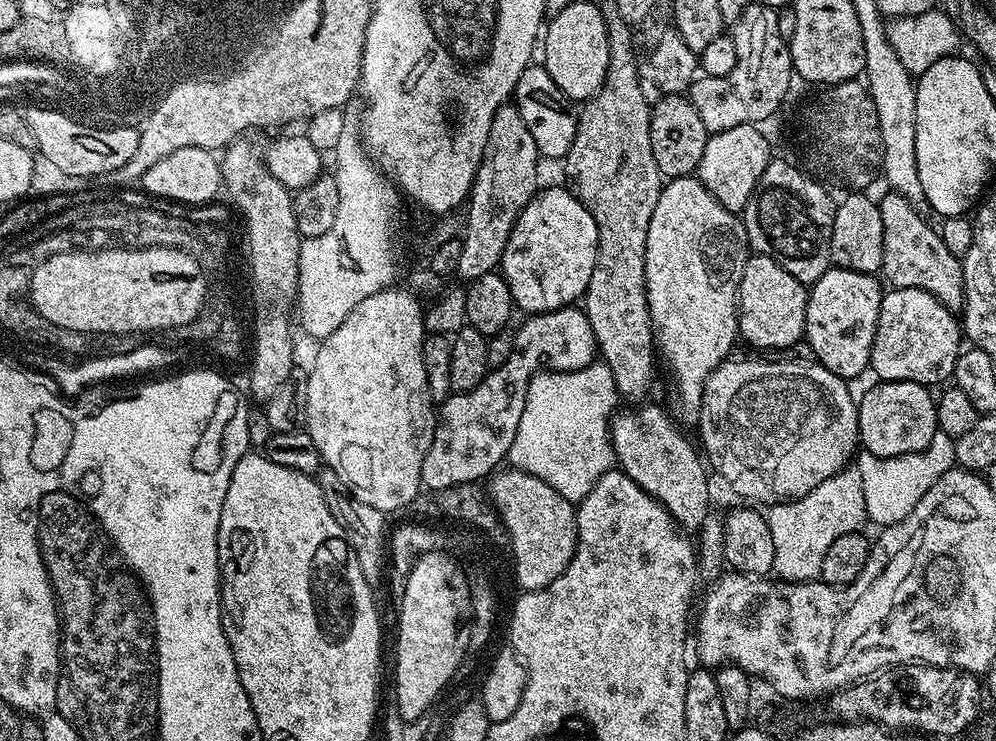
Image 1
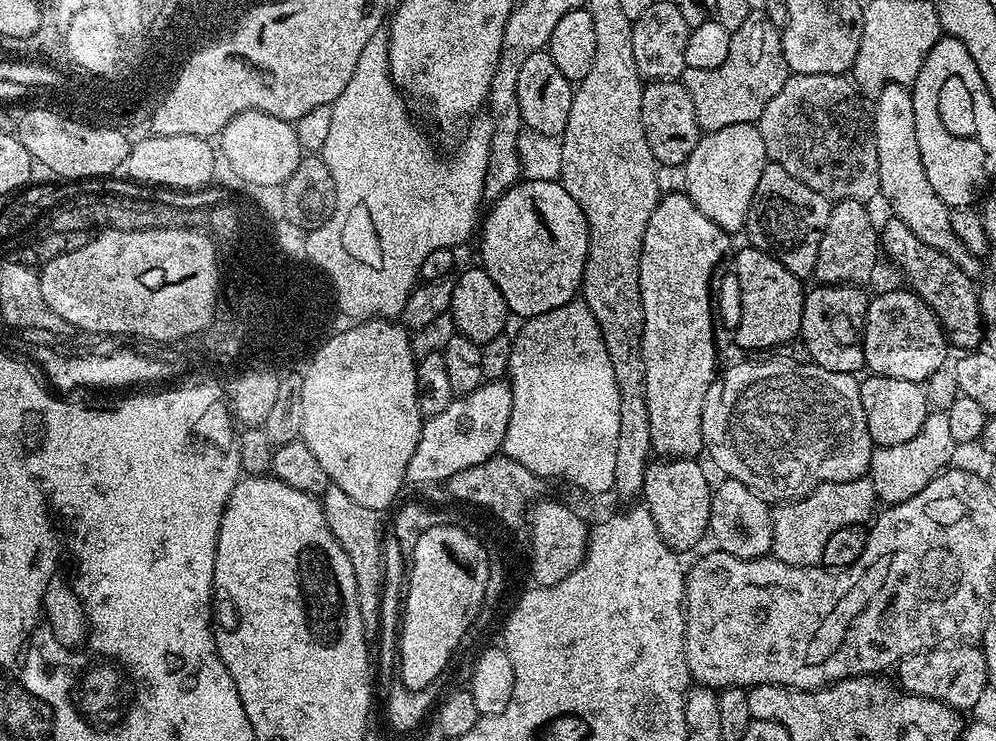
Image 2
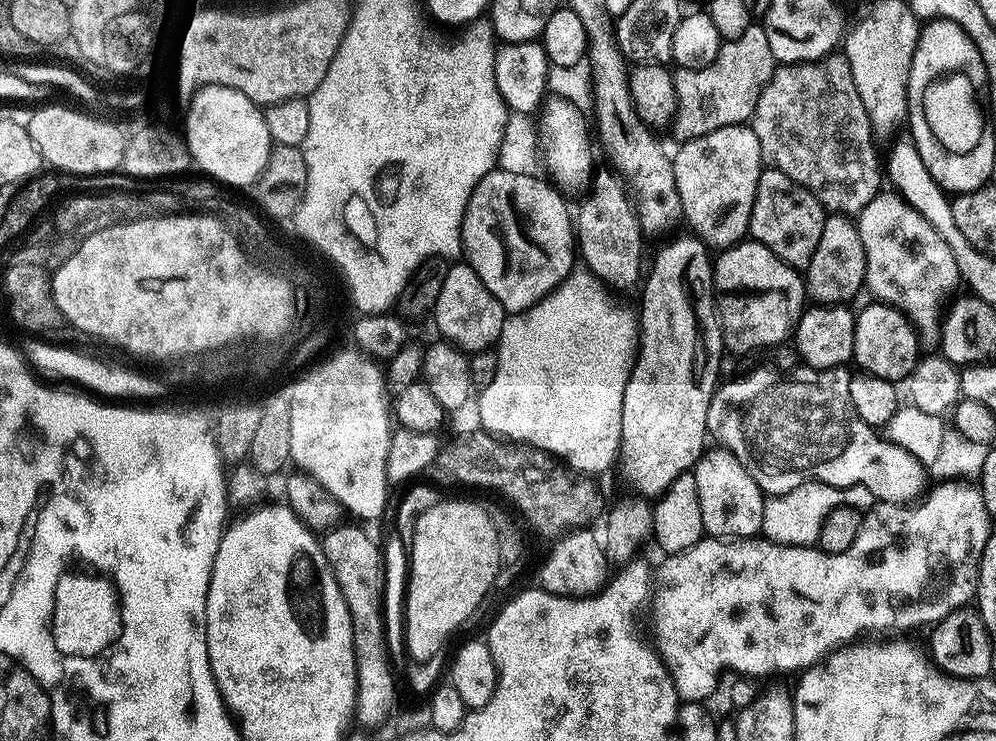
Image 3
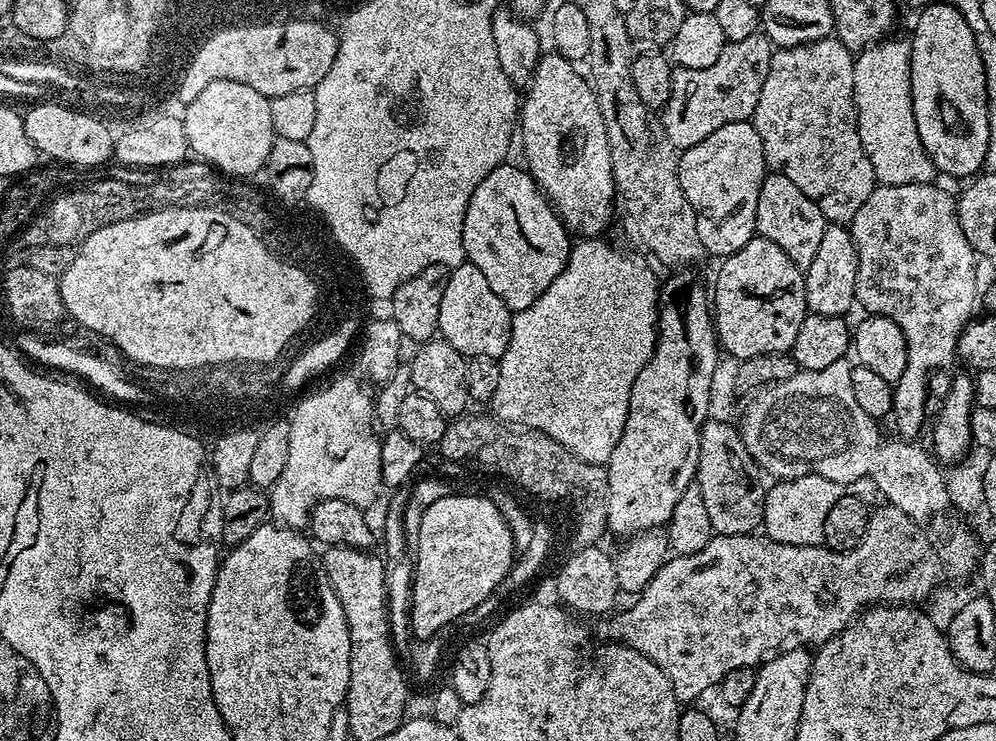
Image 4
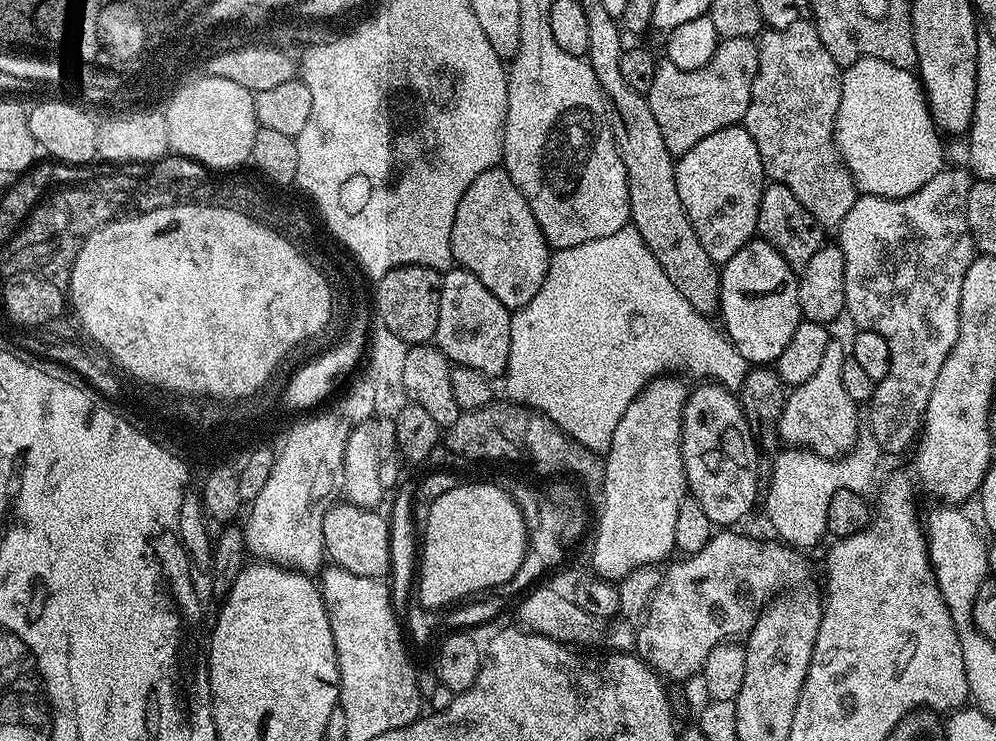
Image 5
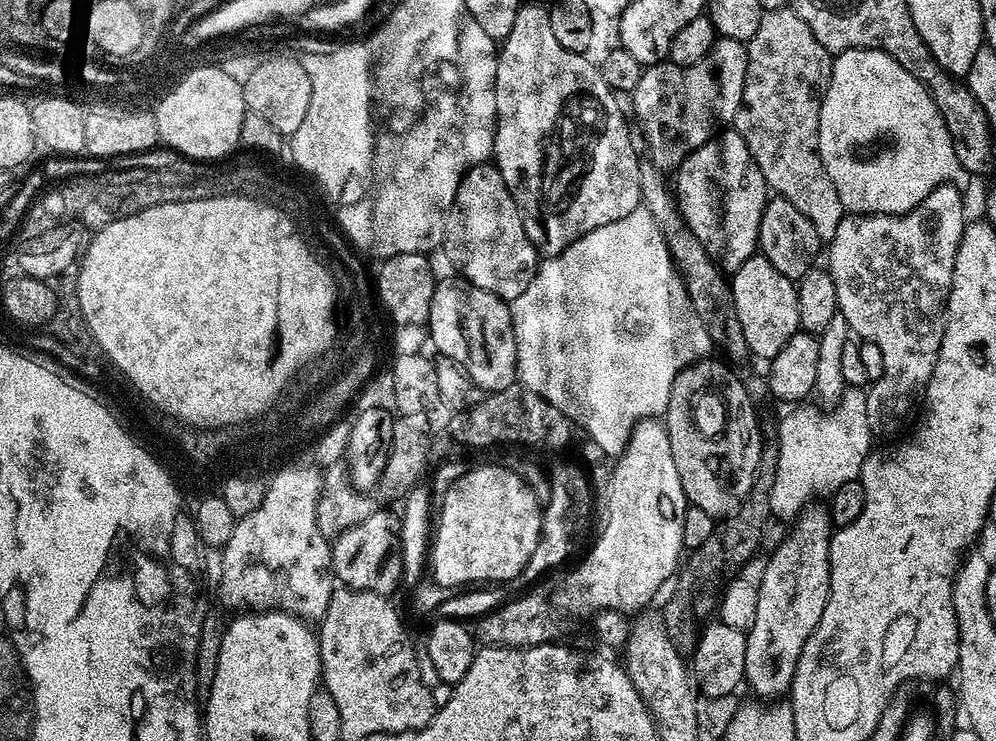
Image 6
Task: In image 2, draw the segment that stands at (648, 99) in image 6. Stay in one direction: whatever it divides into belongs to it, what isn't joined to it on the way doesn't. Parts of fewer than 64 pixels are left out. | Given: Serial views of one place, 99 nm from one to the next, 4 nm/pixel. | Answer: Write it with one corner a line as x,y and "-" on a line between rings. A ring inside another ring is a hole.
754,10
748,15
746,22
742,22
742,26
738,26
738,30
732,33
730,54
726,54
726,62
722,62
722,66
718,66
714,70
686,68
682,75
682,83
694,102
694,114
698,126
704,132
713,132
722,130
722,126
756,124
762,110
766,110
766,102
770,102
770,98
774,98
774,94
778,94
778,90
782,90
789,75
784,53
784,37
777,21
775,24
766,13

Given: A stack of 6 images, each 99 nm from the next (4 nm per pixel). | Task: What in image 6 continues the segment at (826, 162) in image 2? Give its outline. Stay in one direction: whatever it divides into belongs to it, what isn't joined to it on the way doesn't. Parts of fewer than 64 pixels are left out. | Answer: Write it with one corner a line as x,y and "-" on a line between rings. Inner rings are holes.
791,7
774,8
765,11
762,22
758,22
758,30
754,38
746,41
748,49
748,69
744,83
744,102
734,117
734,130
746,142
758,170
762,170
762,178
775,195
786,198
810,222
814,222
814,230
818,230
821,241
834,238
834,230
838,230
838,222
846,213
838,198
838,190
834,182
824,173
822,158
818,152
818,118
820,117
820,97
828,86
828,75
832,73
830,53
810,34
810,26
798,18

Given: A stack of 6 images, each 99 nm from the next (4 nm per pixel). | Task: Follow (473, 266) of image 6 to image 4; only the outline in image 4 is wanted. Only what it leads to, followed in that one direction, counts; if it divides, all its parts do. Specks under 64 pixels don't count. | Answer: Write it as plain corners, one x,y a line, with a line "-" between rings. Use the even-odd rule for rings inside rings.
512,162
499,164
470,194
462,226
463,255
467,263
486,274
490,290
514,314
530,307
562,274
570,251
568,239
568,229
523,167
515,168

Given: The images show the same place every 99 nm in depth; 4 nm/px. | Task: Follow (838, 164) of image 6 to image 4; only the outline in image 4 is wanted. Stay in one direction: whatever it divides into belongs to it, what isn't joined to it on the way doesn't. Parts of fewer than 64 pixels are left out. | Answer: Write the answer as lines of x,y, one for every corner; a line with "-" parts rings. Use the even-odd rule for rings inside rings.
885,38
871,48
865,48
855,57
854,102
856,103
856,128
862,138
862,146
874,166
874,174
880,184
926,184
933,179
932,159
928,157
918,136
914,122
912,87
910,86
910,44
907,39

